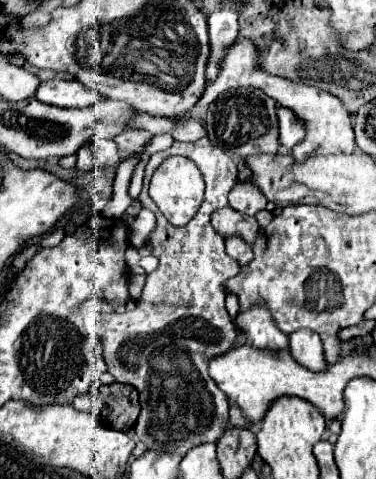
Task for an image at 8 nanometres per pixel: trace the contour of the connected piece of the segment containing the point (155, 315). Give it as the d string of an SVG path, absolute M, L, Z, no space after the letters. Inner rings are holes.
M208 137L194 143L174 141L170 149L154 153L146 165L140 201L156 215L156 229L152 231L150 243L152 255L160 259L160 267L148 275L136 309L106 315L100 339L108 373L112 373L118 383L134 385L140 393L142 411L134 429L148 449L188 453L196 445L218 441L230 427L230 403L226 393L218 389L208 375L208 361L224 355L234 345L236 329L224 307L226 295L222 283L234 277L240 265L226 253L224 237L212 229L210 215L228 205L228 193L236 183L236 175L238 169L228 161L228 153L212 145ZM170 155L182 155L194 161L206 181L204 203L198 215L182 229L168 225L158 205L148 195L152 173L158 169L160 161Z

